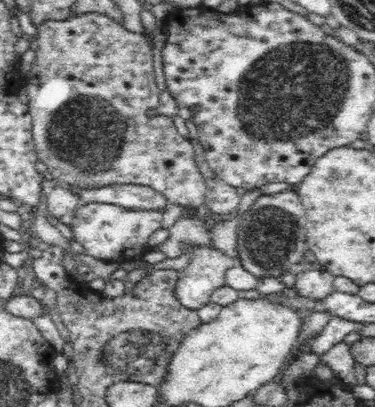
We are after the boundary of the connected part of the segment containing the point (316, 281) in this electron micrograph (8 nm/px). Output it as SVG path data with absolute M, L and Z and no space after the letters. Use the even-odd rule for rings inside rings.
M309 270L299 272L295 277L293 284L293 292L303 298L309 298L320 302L325 299L329 294L336 291L334 286L334 279L331 272L321 270Z

